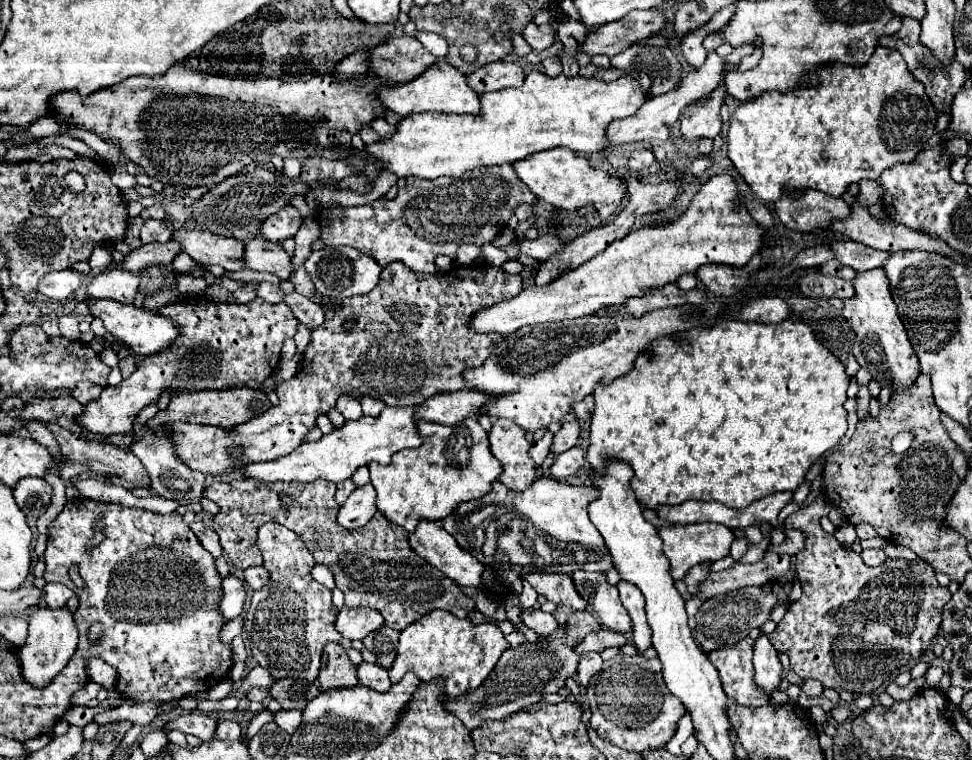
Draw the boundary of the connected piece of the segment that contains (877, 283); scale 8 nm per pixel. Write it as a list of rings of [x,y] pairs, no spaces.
[[[872,269],[858,273],[854,279],[856,295],[852,299],[844,299],[842,315],[856,331],[854,339],[854,355],[862,367],[866,367],[880,385],[894,385],[892,391],[900,391],[906,385],[912,385],[916,375],[920,373],[918,357],[908,343],[904,325],[896,313],[896,303],[890,293],[890,283],[884,269]]]

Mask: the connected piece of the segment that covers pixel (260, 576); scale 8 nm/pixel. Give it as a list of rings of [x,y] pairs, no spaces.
[[[250,567],[244,571],[244,583],[250,591],[258,591],[268,583],[268,571],[264,571],[264,567]]]

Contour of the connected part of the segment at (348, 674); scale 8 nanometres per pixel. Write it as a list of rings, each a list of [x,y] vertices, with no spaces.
[[[328,643],[324,647],[318,685],[322,691],[336,687],[352,687],[358,685],[356,667],[346,655],[346,649],[340,643]]]

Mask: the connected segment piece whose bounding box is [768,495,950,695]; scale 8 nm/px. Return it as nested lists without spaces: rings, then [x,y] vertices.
[[[816,497],[808,507],[798,509],[784,521],[786,529],[798,529],[806,535],[804,549],[794,557],[796,577],[802,583],[802,597],[790,603],[784,619],[774,633],[768,635],[770,643],[790,657],[790,667],[802,679],[818,679],[824,687],[836,691],[852,691],[872,695],[888,677],[900,667],[918,661],[930,647],[930,641],[940,629],[942,609],[950,599],[950,591],[940,587],[934,569],[924,559],[886,559],[878,567],[864,565],[862,557],[850,547],[840,545],[834,535],[820,527],[820,517],[828,515],[828,497]]]

